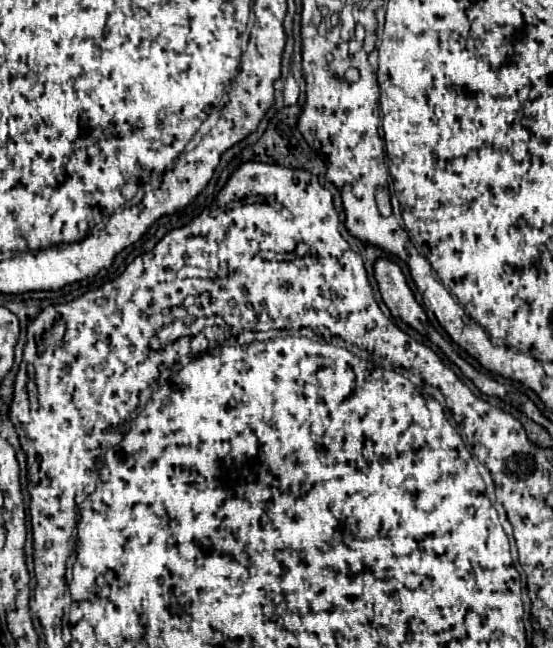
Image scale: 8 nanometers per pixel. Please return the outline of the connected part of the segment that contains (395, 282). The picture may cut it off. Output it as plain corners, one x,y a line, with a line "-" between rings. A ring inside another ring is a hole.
378,259
374,265
374,277
378,281
382,299
390,309
392,317
402,319
404,323
422,333
424,331
422,327
428,319
420,303
416,303
414,293
410,291
400,267
388,259

